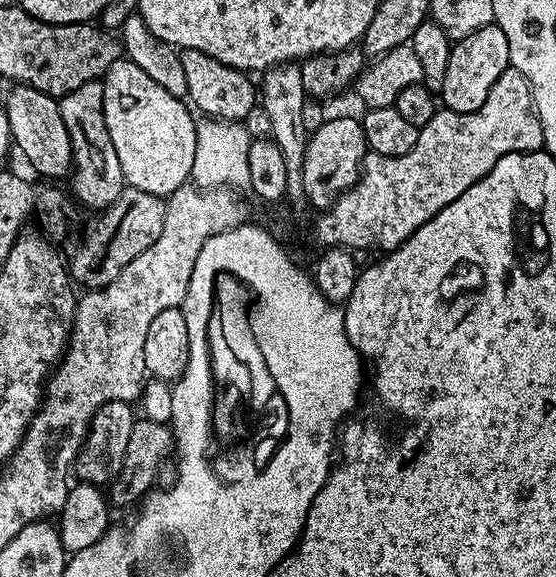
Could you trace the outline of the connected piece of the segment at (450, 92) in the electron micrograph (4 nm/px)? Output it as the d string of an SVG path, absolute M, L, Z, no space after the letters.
M493 24L478 28L478 32L470 32L470 36L459 39L450 52L446 80L442 80L442 88L438 92L443 105L459 114L482 108L482 104L486 104L486 96L490 96L490 88L494 88L494 80L498 80L509 66L506 32L502 32L502 28Z

